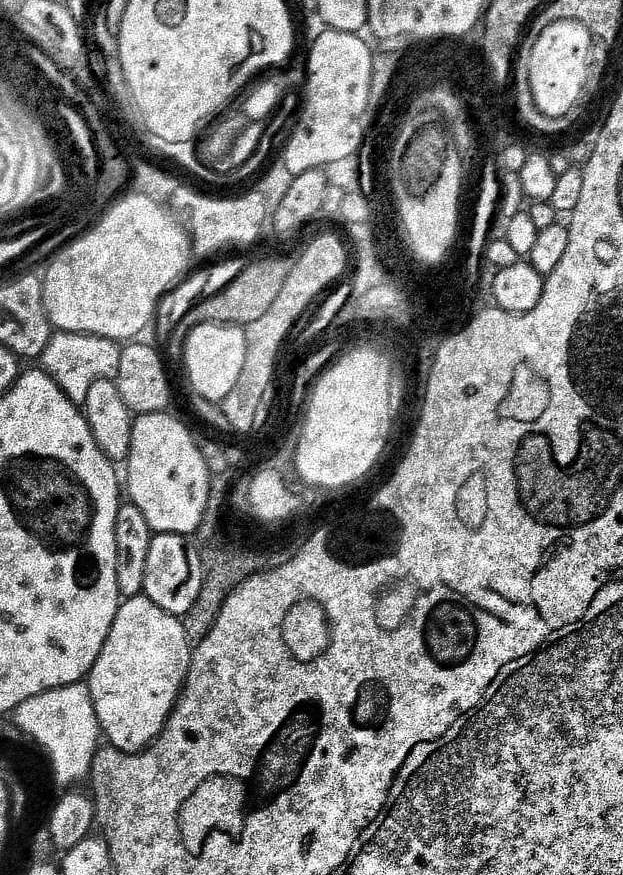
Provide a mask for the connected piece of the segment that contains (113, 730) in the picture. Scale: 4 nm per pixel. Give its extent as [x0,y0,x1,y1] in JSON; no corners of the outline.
[86,594,194,754]

